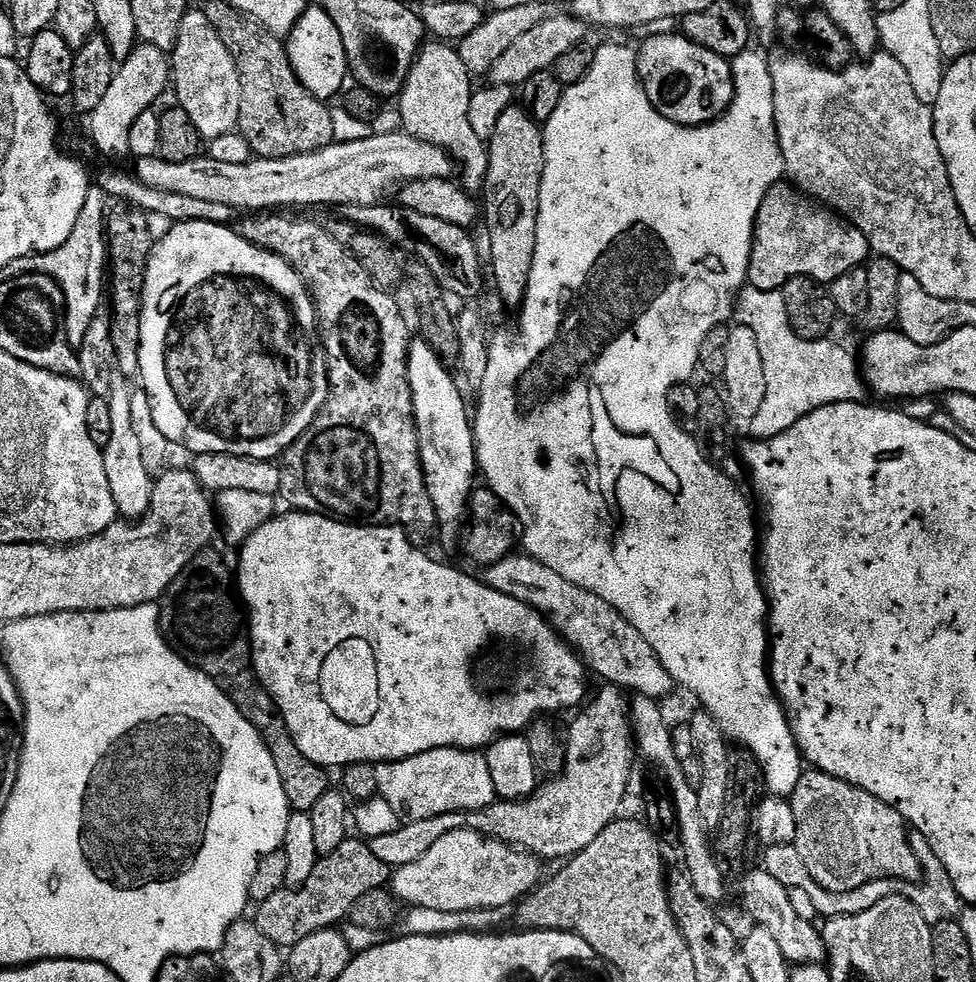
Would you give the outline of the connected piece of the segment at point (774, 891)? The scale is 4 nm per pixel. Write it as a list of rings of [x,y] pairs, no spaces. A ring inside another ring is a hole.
[[[754,868],[746,872],[741,881],[742,904],[757,927],[764,928],[777,940],[784,957],[790,964],[819,964],[826,961],[828,942],[819,927],[811,920],[799,917],[791,905],[788,888],[773,878],[766,869]]]

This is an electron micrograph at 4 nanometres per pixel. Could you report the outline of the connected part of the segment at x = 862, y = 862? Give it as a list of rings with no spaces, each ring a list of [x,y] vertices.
[[[806,770],[790,797],[797,823],[794,845],[814,882],[832,891],[852,892],[878,879],[921,879],[922,867],[911,848],[910,826],[886,802],[856,784],[825,772]]]

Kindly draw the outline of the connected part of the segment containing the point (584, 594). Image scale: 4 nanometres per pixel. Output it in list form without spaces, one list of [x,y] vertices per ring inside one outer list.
[[[513,554],[502,558],[502,562],[494,562],[489,568],[483,569],[482,579],[494,590],[498,590],[510,598],[518,598],[518,602],[526,602],[526,606],[541,612],[561,637],[576,649],[585,665],[595,675],[597,672],[601,676],[601,681],[616,684],[619,688],[629,690],[634,694],[649,696],[657,702],[663,701],[663,696],[668,696],[674,691],[670,674],[666,670],[666,666],[662,666],[658,654],[654,654],[654,646],[650,646],[650,642],[646,642],[646,638],[642,638],[642,634],[638,634],[638,630],[634,630],[634,626],[630,626],[630,622],[626,622],[626,618],[622,618],[618,614],[618,610],[614,610],[614,606],[610,606],[610,602],[598,598],[598,594],[590,594],[590,590],[582,590],[582,586],[574,586],[570,582],[566,582],[566,578],[562,578],[562,574],[554,574],[554,570],[550,570],[550,566],[538,562],[533,556]]]

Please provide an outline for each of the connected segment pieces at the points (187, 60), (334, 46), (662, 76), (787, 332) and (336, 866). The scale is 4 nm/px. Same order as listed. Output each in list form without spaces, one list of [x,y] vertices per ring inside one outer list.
[[[190,10],[182,18],[176,47],[170,53],[170,63],[174,92],[176,88],[175,103],[190,114],[190,122],[198,126],[200,137],[209,142],[235,133],[242,110],[242,82],[238,66],[218,30],[210,26],[210,18],[206,18],[203,10]]]
[[[305,7],[302,18],[294,26],[294,30],[286,37],[288,57],[294,66],[294,74],[319,100],[331,101],[331,96],[339,97],[345,91],[350,73],[348,59],[346,58],[346,46],[342,46],[342,34],[338,34],[338,26],[334,26],[334,18],[326,14],[326,10]]]
[[[682,34],[652,36],[644,45],[639,45],[636,68],[640,72],[640,84],[658,114],[687,128],[717,120],[727,112],[736,97],[736,77],[732,75],[731,63],[690,42]]]
[[[751,286],[744,287],[736,297],[734,309],[736,324],[746,326],[758,338],[758,351],[762,354],[762,366],[766,369],[766,399],[762,401],[762,410],[750,422],[752,440],[769,440],[794,427],[799,420],[806,418],[814,410],[831,404],[854,404],[863,401],[866,385],[858,360],[851,356],[840,344],[831,344],[831,339],[803,340],[790,326],[786,314],[786,298],[783,291],[767,292]]]
[[[349,838],[342,842],[342,846],[338,846],[338,850],[334,850],[334,854],[319,857],[314,872],[303,885],[297,888],[286,886],[281,892],[274,894],[274,898],[266,898],[266,902],[255,909],[254,923],[258,930],[262,930],[262,934],[266,934],[266,938],[270,938],[270,942],[279,944],[281,949],[291,950],[315,932],[335,929],[340,924],[339,920],[347,921],[351,917],[354,902],[358,902],[362,894],[370,894],[370,890],[385,887],[391,881],[392,873],[393,869],[374,855],[374,850],[370,850],[367,842],[360,838]]]

